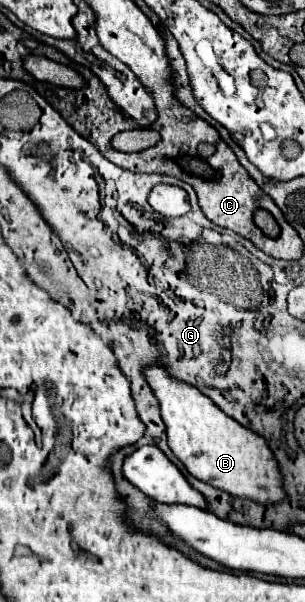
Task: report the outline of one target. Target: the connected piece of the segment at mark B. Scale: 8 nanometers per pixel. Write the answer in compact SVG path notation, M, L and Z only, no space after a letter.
M150 364L144 370L144 378L160 402L168 446L192 476L232 496L252 498L256 502L278 502L284 498L276 458L262 436L240 426L196 386L176 380L160 364Z

